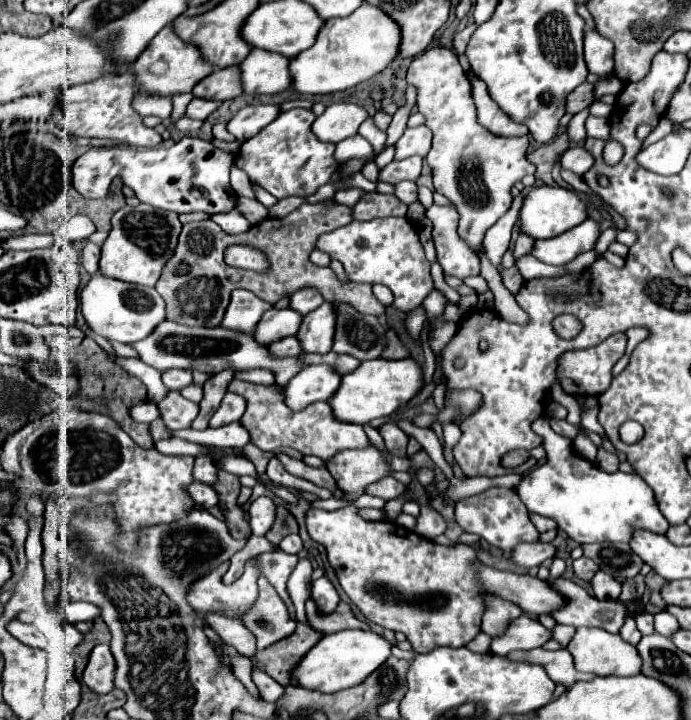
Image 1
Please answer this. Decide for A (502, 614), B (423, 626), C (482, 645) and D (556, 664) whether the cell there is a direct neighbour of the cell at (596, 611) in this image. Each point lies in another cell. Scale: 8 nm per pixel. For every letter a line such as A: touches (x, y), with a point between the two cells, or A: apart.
A: apart
B: touches (559, 593)
C: apart
D: apart

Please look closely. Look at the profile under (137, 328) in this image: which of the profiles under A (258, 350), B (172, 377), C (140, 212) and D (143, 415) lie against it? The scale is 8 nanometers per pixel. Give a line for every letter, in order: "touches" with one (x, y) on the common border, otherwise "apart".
A: touches (148, 334)
B: apart
C: touches (126, 281)
D: apart

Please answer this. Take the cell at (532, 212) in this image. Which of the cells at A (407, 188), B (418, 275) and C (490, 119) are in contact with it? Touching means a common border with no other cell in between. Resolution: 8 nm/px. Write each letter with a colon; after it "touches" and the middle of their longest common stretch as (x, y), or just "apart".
A: apart
B: apart
C: apart

